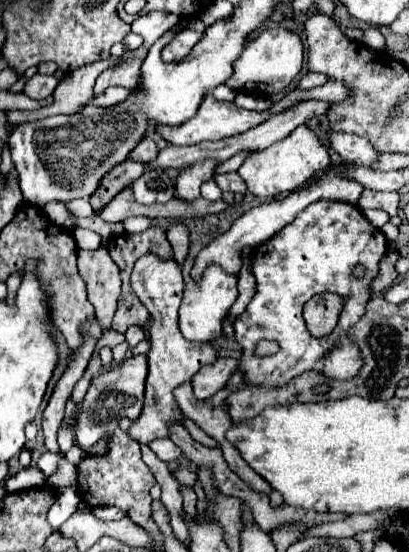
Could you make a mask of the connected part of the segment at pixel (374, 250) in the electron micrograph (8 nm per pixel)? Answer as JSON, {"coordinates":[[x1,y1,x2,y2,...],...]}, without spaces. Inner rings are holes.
{"coordinates":[[318,200,318,202,314,202,314,204,310,204,310,206,306,206,290,224,286,224,274,238,270,238,268,242,264,242,264,244,260,244,260,246,256,246,254,250,252,250,252,254,250,254,250,264,252,264,252,274,254,274,254,278,256,278,256,294,254,294,254,298,252,298,252,302,248,304,248,308,240,314,240,318,236,320,236,324,234,324,234,330,236,330,236,334,234,334,234,338,236,338,236,342,242,346,242,358,240,358,240,372,242,372,242,378,244,378,244,382,248,384,248,386,260,386,260,388,280,388,280,386,286,386,294,376,298,376,298,374,302,374,302,372,306,372,306,370,318,370,322,364,324,364,324,360,322,360,322,356,324,356,324,352,328,352,328,348,336,342,336,340,340,340,362,316,364,316,364,310,366,310,366,302,368,302,368,298,370,298,370,294,368,294,368,286,370,286,370,282,372,282,372,278,378,274,378,262,380,262,380,258,384,256,384,252,388,250,388,240,386,240,386,236,378,230,378,236,376,236,376,230,374,230,374,226,366,220,366,216,360,212,360,208,356,206,356,204,350,204,350,202,334,202,334,200],[356,266,364,266,364,276,362,278,358,278,358,276,354,276,354,268],[322,292,336,292,336,294,340,294,340,296,348,296,348,300,346,300,346,304,344,304,344,310,342,310,342,314,340,314,340,320,338,320,338,324,336,324,336,328,334,328,334,332,330,334,330,336,326,336,326,338,314,338,314,336,310,336,308,334,308,330,306,330,306,324,304,324,304,318,302,318,302,308,304,308,304,302,308,300,308,298,312,298,314,294,322,294],[262,338,268,338,268,340,276,340,278,344,280,344,280,350,274,354,274,356,270,356,270,358,256,358,254,356,254,344,258,342,258,340,262,340]]}

